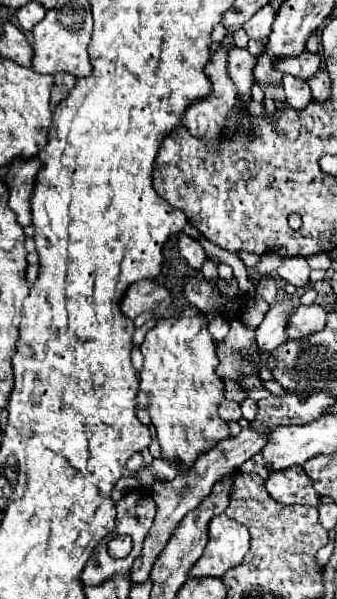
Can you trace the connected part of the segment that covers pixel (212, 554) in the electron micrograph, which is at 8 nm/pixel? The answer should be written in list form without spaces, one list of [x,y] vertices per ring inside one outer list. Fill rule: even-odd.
[[[225,514],[215,516],[209,522],[209,540],[203,556],[191,568],[191,578],[199,576],[223,576],[229,568],[237,566],[249,550],[247,526],[231,520]]]

